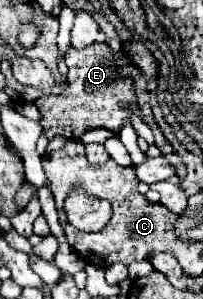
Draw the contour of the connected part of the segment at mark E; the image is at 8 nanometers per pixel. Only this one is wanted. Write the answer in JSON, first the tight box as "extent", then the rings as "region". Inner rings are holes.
{"extent":[35,43,145,139],"region":[[[91,43],[83,49],[69,47],[63,59],[69,69],[67,93],[61,93],[59,97],[43,95],[35,101],[41,113],[39,123],[43,125],[43,135],[47,139],[53,139],[55,135],[79,139],[87,129],[95,127],[103,127],[119,135],[119,131],[123,129],[123,121],[131,121],[131,113],[139,115],[145,121],[145,115],[133,91],[135,79],[127,73],[127,67],[135,67],[133,57],[125,51],[125,47],[113,49],[111,43]],[[123,101],[127,103],[127,107],[121,107]]]}

